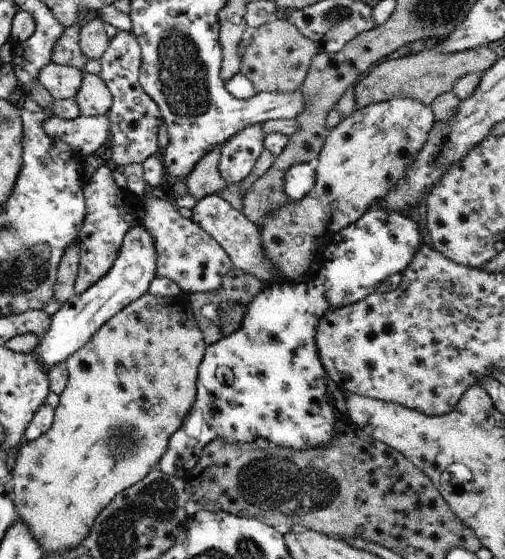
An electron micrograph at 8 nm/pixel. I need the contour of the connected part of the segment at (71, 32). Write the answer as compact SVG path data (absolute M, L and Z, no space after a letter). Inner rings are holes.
M77 24L64 28L58 36L52 50L52 61L55 64L62 64L80 68L83 70L88 58L83 54L79 46L80 28Z

